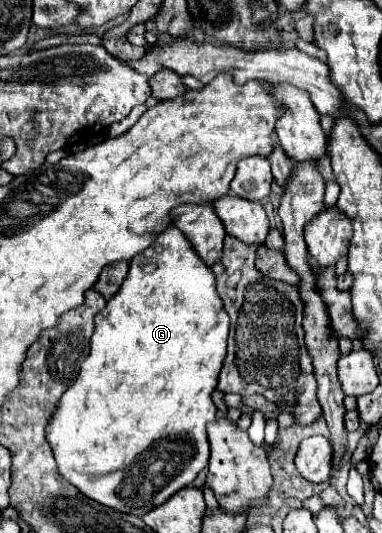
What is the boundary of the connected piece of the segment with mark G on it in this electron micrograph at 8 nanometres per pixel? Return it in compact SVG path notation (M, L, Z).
M173 227L165 229L163 233L157 235L157 239L151 243L147 251L129 261L129 273L123 285L107 301L105 309L95 317L95 333L91 337L89 357L83 361L75 383L61 395L59 403L55 405L55 413L47 423L45 435L53 449L59 473L67 477L67 481L75 485L85 497L97 503L103 503L111 509L117 509L119 513L137 515L137 517L143 517L157 505L165 503L173 493L191 485L191 481L199 475L199 471L205 469L209 463L209 441L207 441L205 425L215 419L215 411L217 411L217 407L211 401L211 393L217 385L217 375L223 365L223 357L227 353L227 335L229 335L229 315L223 309L223 303L217 295L215 275L211 273L211 269L207 269L207 265L203 265L203 261L199 261L199 257L195 257L195 251L191 251L191 245L187 237L183 237L183 233L179 233Z

